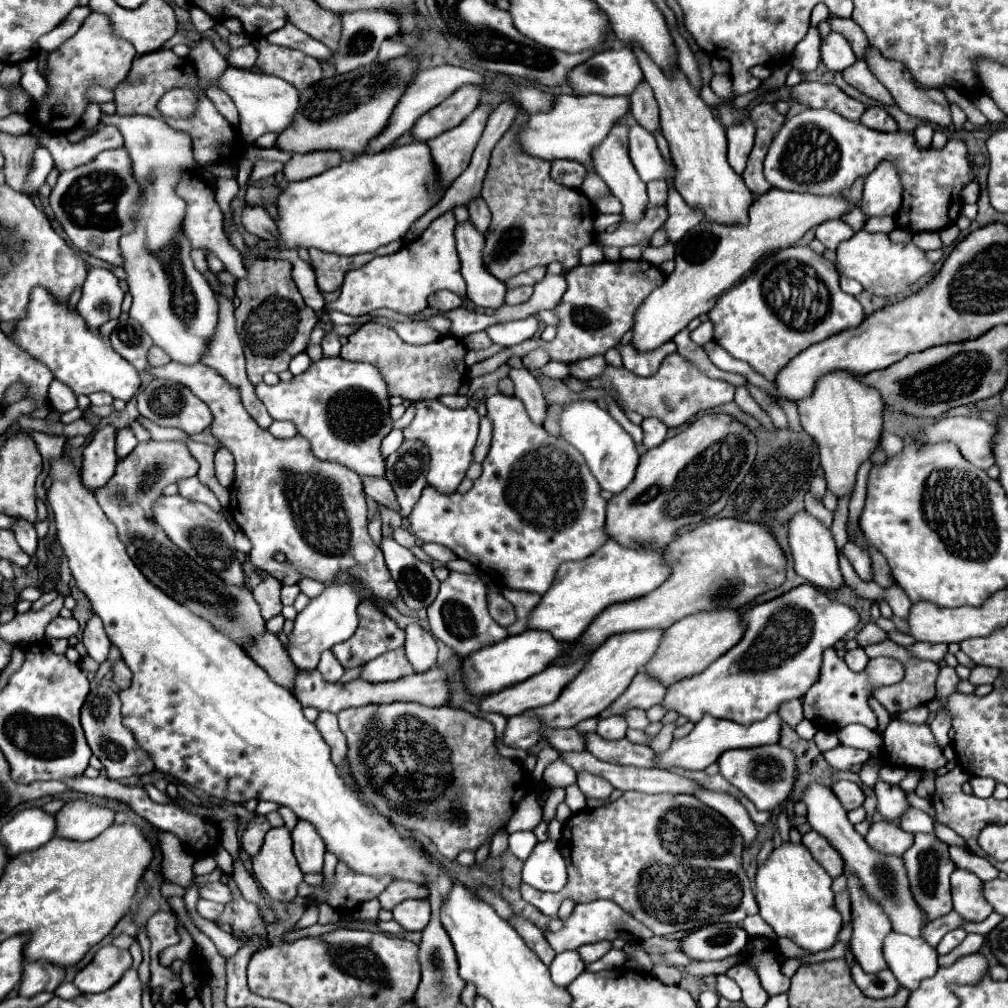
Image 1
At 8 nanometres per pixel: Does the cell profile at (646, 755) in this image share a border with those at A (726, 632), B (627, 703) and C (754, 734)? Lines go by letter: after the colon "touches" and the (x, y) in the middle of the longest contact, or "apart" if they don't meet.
A: apart
B: apart
C: touches (654, 760)

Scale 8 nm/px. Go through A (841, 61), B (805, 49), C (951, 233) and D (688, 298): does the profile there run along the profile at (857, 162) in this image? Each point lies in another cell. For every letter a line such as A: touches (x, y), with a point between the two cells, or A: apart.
A: apart
B: apart
C: touches (947, 226)
D: touches (808, 192)

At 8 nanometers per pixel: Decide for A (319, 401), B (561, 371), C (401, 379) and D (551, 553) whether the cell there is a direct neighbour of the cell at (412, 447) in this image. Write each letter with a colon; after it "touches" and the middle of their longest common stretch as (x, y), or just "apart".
A: touches (385, 467)
B: apart
C: apart
D: touches (417, 500)

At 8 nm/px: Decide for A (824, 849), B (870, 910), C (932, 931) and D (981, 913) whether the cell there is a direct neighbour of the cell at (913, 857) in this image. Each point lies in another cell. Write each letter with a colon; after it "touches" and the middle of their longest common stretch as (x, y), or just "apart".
A: apart
B: apart
C: touches (940, 916)
D: touches (950, 889)

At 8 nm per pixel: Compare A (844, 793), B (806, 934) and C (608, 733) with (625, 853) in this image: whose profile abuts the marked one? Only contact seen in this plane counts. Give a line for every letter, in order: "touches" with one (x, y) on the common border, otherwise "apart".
A: apart
B: touches (756, 901)
C: apart

